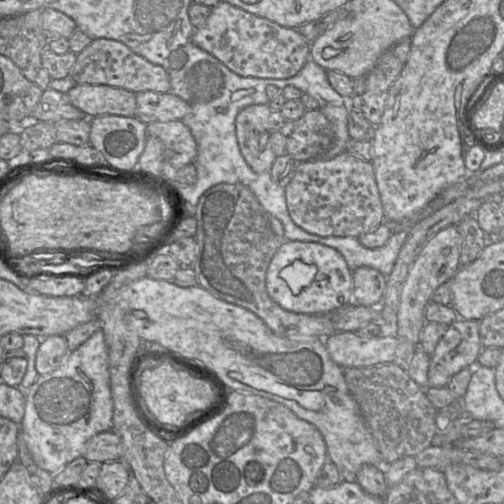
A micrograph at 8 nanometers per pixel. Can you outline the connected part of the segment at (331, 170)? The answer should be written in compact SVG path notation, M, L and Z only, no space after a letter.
M347 151L332 159L300 162L285 187L285 196L292 221L306 232L321 237L358 238L384 222L372 163Z

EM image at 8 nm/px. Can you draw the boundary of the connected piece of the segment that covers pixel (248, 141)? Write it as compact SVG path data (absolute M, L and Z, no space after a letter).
M268 104L249 105L237 114L235 120L240 152L256 173L270 171L277 157L272 149L271 112Z

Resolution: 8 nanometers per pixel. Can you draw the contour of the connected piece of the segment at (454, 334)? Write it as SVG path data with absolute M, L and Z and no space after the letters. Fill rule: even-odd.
M455 321L448 325L430 356L428 382L431 387L445 387L464 368L474 368L483 346L479 321Z

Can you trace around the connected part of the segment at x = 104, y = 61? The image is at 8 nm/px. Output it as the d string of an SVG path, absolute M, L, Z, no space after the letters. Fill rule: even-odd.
M106 38L92 40L76 55L76 62L70 71L70 77L76 84L109 85L132 91L135 94L142 91L168 93L171 88L169 75L163 67L134 53L122 42Z

